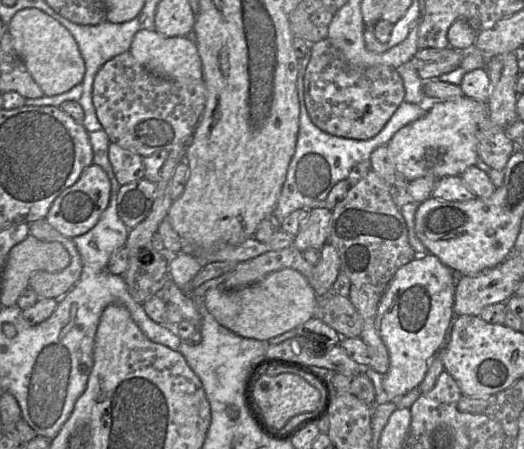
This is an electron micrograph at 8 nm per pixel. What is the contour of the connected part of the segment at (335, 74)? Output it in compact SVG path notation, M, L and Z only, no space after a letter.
M326 37L309 45L311 56L303 93L311 121L322 131L342 138L368 140L377 135L404 101L404 84L398 71L387 65L354 67Z

